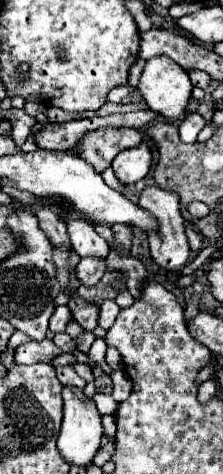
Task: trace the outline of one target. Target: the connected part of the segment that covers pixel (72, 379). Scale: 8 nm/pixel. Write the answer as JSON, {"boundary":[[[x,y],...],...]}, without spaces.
{"boundary":[[[66,365],[66,367],[56,367],[56,375],[58,375],[58,379],[64,383],[64,385],[76,385],[76,387],[86,387],[86,381],[70,367],[70,365]]]}

